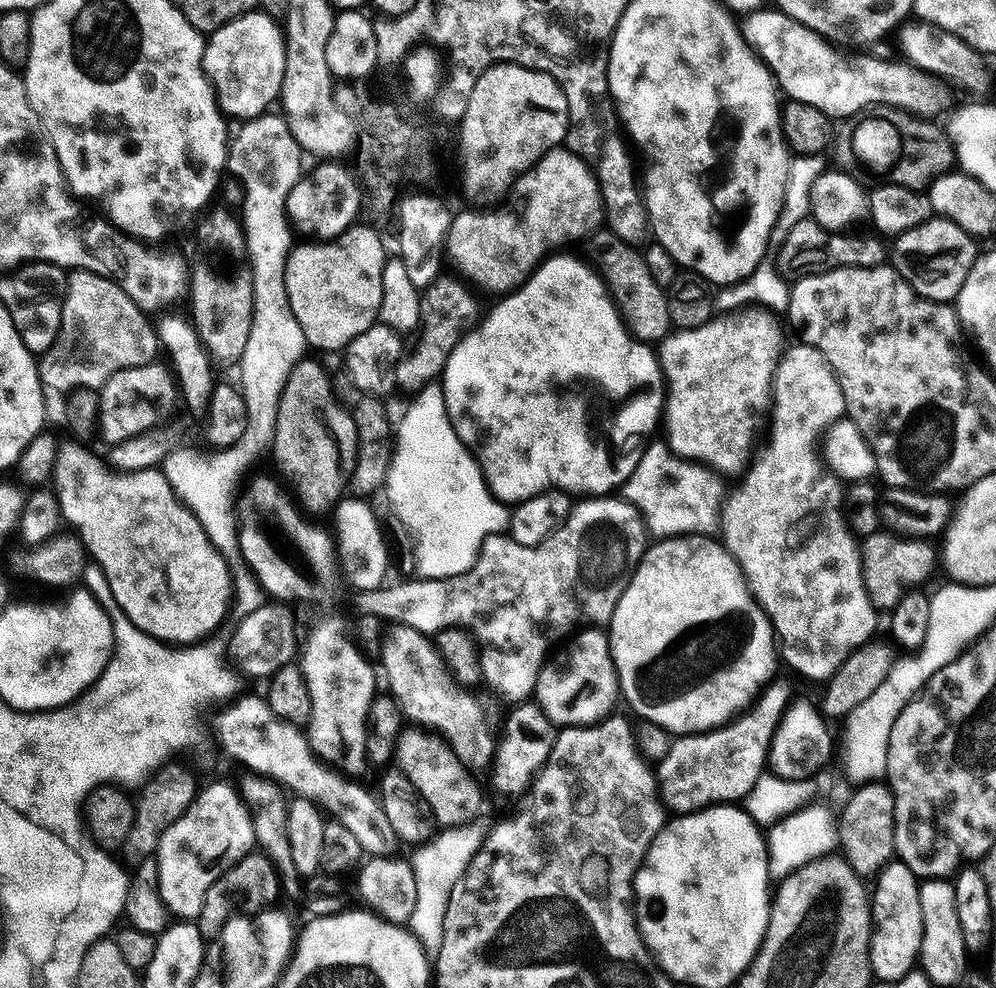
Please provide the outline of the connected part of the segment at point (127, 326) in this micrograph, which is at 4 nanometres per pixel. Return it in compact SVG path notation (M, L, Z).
M69 271L58 334L38 360L41 384L62 394L78 388L99 390L118 370L153 363L158 353L156 330L153 321L144 316L145 309L137 306L115 280L96 272Z

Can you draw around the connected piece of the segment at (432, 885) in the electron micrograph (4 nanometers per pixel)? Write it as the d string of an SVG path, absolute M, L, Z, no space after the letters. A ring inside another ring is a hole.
M454 831L440 835L442 836L438 837L434 844L422 845L416 852L416 860L411 861L414 878L418 882L418 902L414 902L414 914L410 914L407 927L416 933L421 944L432 954L439 952L442 946L446 906L454 886L472 860L468 852L475 854L472 848L478 851L480 847L476 845L476 840L481 840L480 836L457 836Z

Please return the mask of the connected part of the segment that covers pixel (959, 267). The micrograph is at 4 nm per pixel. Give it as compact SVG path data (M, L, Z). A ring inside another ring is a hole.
M933 215L932 219L900 233L891 241L890 264L918 295L925 296L927 300L952 302L962 290L962 282L966 282L966 274L970 274L970 270L974 266L978 255L976 244L978 244L977 237L966 234L966 230L962 230L962 226L950 222L942 216Z

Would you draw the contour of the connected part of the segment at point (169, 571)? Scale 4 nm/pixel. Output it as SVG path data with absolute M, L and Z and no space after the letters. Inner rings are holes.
M61 443L56 449L56 470L54 473L54 481L56 480L54 495L59 503L59 515L64 520L68 519L69 526L77 532L73 533L78 537L83 551L85 553L88 551L96 559L97 566L104 571L103 583L110 586L112 597L118 602L118 606L122 606L126 618L130 618L130 622L134 622L134 626L138 626L138 630L142 630L147 636L153 636L158 640L163 640L165 644L173 646L194 645L211 637L213 635L211 632L223 622L224 615L228 612L228 599L230 602L234 596L234 576L233 573L228 573L228 564L224 561L223 554L215 548L214 540L207 536L206 530L200 525L199 518L195 513L176 496L175 490L171 488L170 482L159 467L138 469L136 472L121 471L119 475L112 476L108 480L103 466L82 445Z

